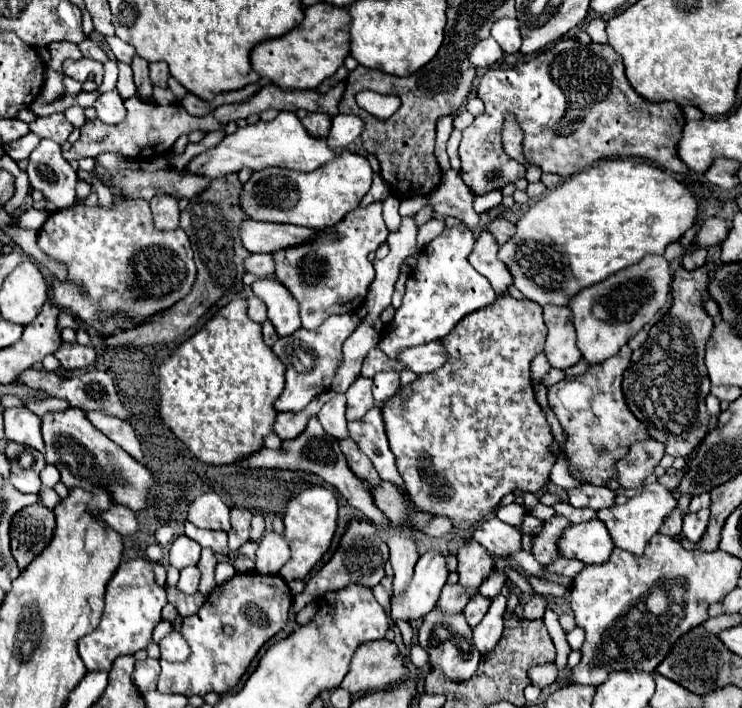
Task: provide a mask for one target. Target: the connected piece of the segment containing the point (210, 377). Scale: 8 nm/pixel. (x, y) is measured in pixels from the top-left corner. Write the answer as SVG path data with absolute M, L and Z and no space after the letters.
M236 298L220 308L202 330L180 344L172 356L162 360L158 378L158 412L176 438L206 464L232 464L240 454L250 454L256 446L262 446L264 436L272 432L272 422L276 418L272 404L284 388L284 364L268 346L264 346L260 324L252 322L246 314L246 300Z

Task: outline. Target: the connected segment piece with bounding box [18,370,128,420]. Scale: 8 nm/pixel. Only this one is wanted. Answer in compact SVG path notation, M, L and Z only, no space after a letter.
M24 370L20 374L18 382L20 380L22 380L22 384L26 384L26 386L30 386L34 390L46 392L48 396L68 400L68 404L72 408L82 408L84 412L102 412L102 414L108 414L108 416L116 416L120 420L128 420L128 412L122 406L118 394L114 392L112 378L102 370L90 370L86 374L72 376L72 378L64 378L64 376L58 376L56 372L46 372L46 370L40 370L40 372L38 370Z

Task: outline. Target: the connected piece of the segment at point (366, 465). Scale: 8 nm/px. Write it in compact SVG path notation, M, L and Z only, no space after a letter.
M352 438L340 440L340 450L344 452L350 470L352 470L358 478L364 478L364 480L372 482L372 486L376 486L376 482L380 482L380 476L376 474L376 468L372 466L370 458L356 446L356 442L354 442Z

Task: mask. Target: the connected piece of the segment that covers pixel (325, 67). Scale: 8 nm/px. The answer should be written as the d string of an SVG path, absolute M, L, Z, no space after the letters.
M326 2L308 6L304 10L302 24L292 28L292 32L254 46L254 50L250 52L252 70L260 78L268 78L274 86L282 90L318 88L326 78L334 76L334 72L342 66L344 58L350 54L348 26L350 16L346 8L338 8Z

